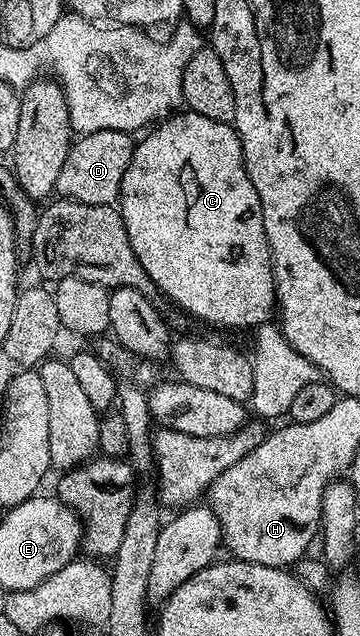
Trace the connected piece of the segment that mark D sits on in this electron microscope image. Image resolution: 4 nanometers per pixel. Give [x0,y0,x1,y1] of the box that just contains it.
[55,129,136,205]

